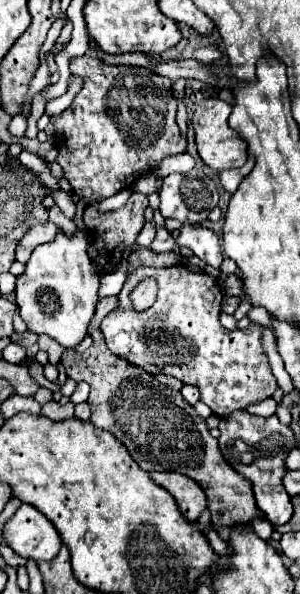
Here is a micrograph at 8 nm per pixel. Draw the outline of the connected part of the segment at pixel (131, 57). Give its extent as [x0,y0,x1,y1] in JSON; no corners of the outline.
[97,50,153,70]

